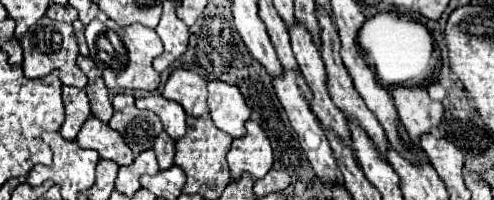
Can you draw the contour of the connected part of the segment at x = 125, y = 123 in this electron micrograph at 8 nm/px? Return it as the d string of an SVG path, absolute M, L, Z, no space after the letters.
M116 94L112 98L112 104L114 116L108 124L122 134L124 142L134 154L150 150L162 132L160 118L150 110L138 110L134 106L134 96L130 94Z

